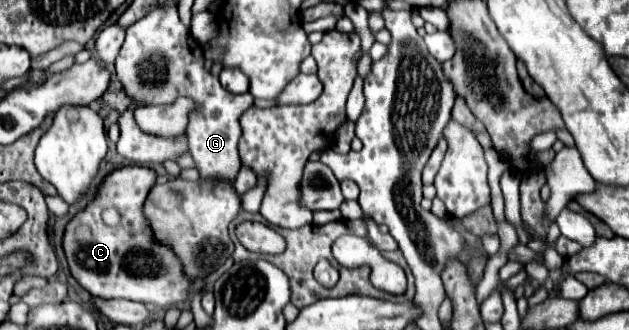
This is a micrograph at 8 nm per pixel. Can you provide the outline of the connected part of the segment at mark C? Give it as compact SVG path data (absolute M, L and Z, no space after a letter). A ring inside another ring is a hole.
M146 166L118 168L104 180L104 184L100 186L98 198L84 212L80 212L72 222L68 222L64 232L64 252L68 258L70 272L78 280L78 284L84 290L88 290L94 298L106 298L106 300L124 298L124 300L134 300L142 304L154 304L164 310L172 306L180 306L190 298L190 286L194 280L184 276L184 266L180 258L176 258L170 246L164 246L154 238L150 222L148 218L144 218L144 202L148 198L148 192L156 184L156 178L158 174ZM108 208L114 208L120 214L120 222L114 226L108 226L102 220L102 212Z

